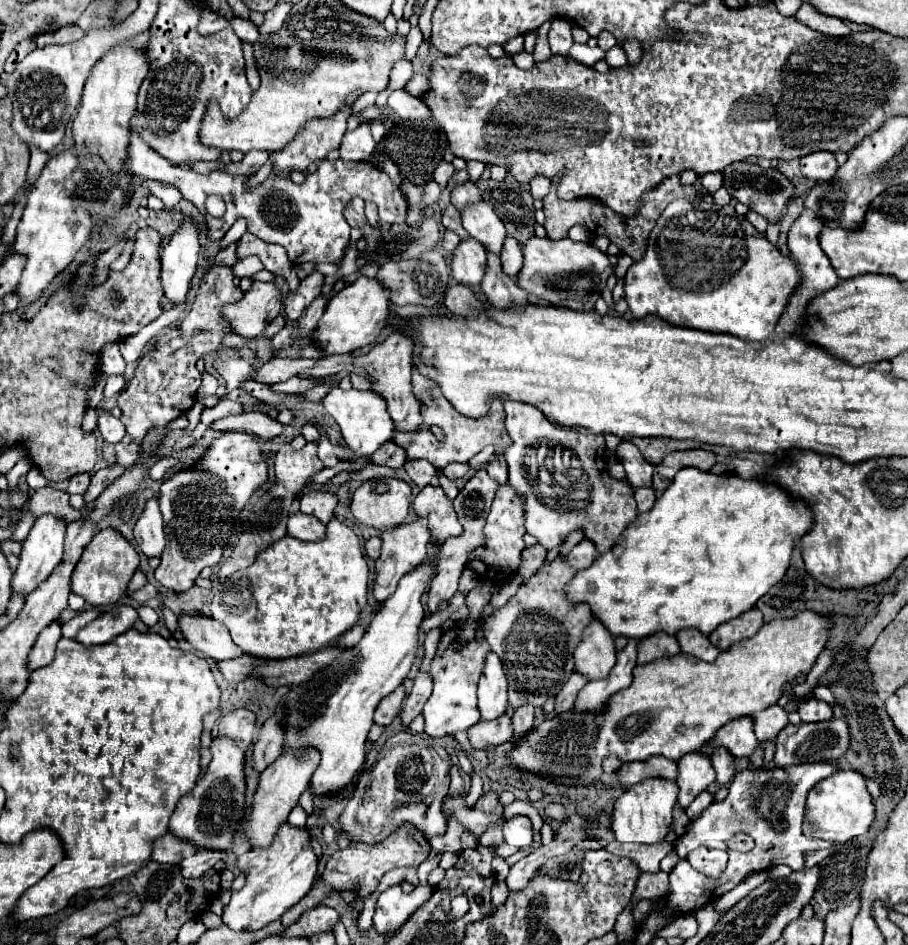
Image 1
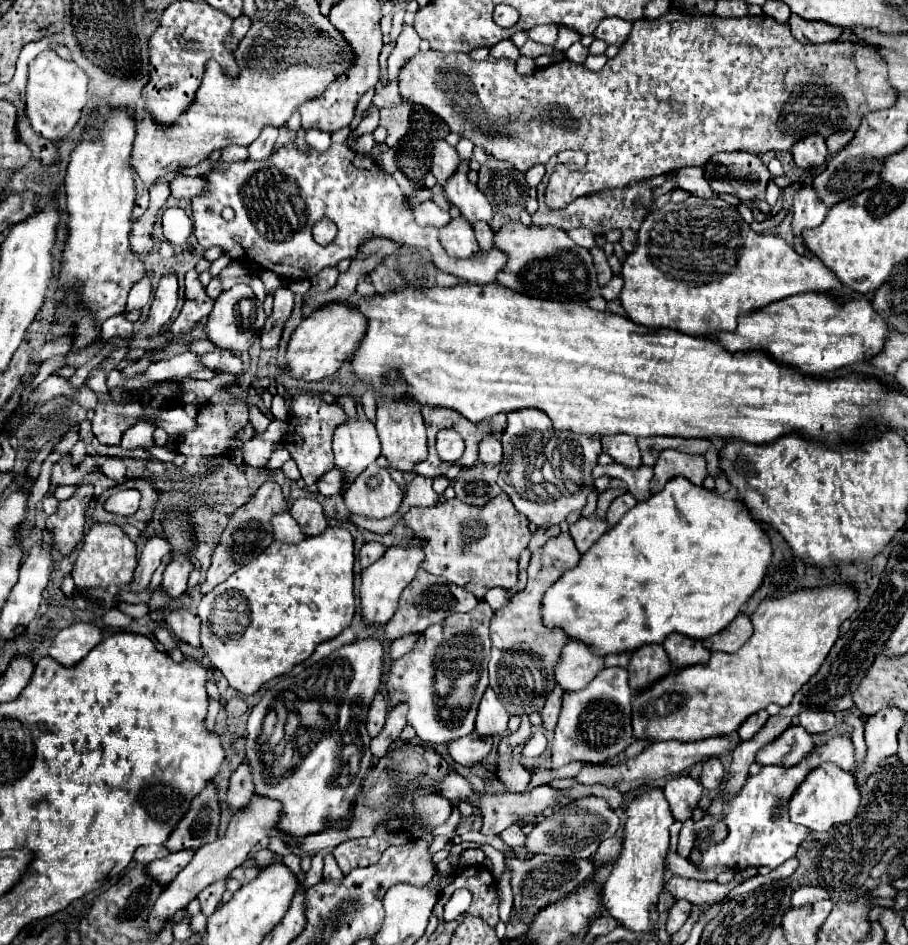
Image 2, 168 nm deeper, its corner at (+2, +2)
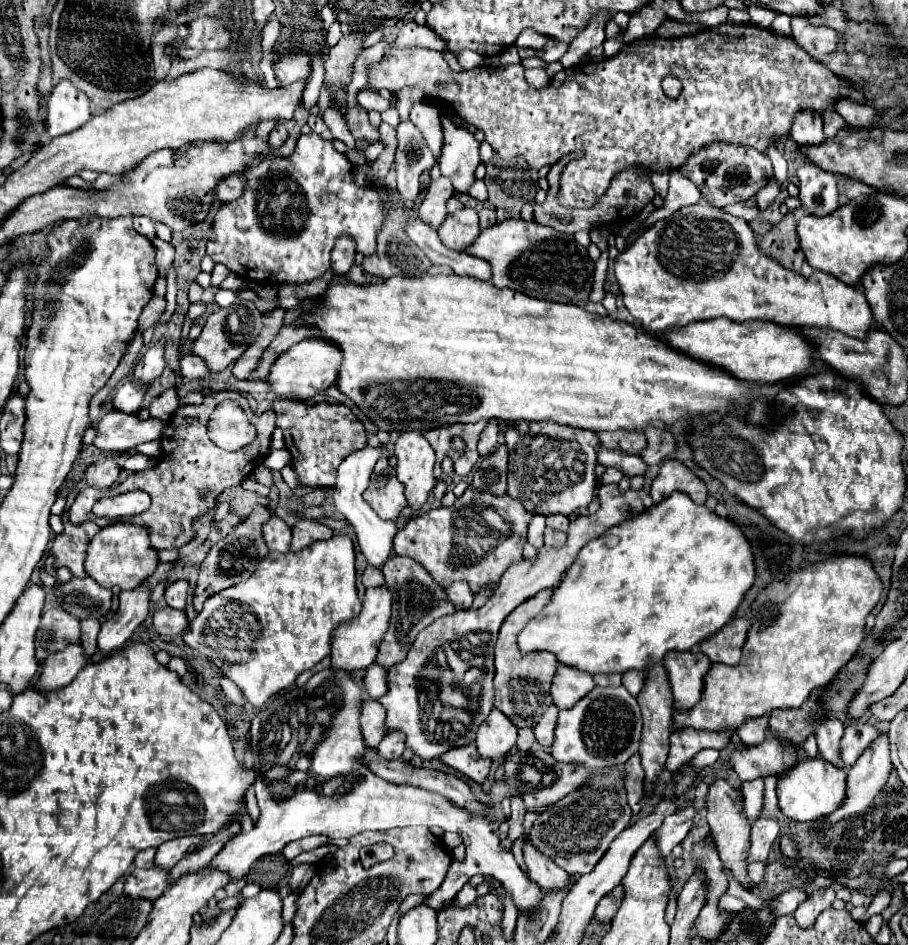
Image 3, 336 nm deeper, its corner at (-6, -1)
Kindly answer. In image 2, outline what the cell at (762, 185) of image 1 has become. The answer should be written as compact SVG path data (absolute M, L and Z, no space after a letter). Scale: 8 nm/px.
M745 151L713 155L705 175L715 193L729 193L741 201L759 199L771 181L767 165L757 155L747 155Z

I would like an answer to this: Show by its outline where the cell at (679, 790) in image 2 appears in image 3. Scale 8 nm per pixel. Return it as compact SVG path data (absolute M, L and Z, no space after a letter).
M683 804L679 812L671 814L669 818L663 820L663 824L655 830L655 844L659 846L659 854L667 858L671 850L689 834L693 828L693 818L695 818L695 808L691 804Z

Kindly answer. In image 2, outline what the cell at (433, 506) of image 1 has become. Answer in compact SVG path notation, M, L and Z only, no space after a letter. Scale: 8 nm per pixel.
M505 493L485 507L471 507L457 499L433 507L411 507L403 519L415 537L425 541L425 561L421 563L425 571L471 591L477 599L483 599L491 587L511 589L517 585L519 553L527 547L531 533L527 517L519 515Z

